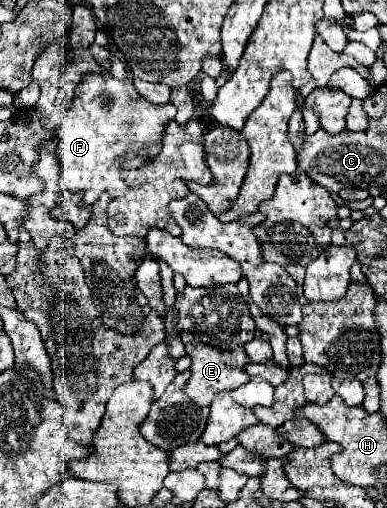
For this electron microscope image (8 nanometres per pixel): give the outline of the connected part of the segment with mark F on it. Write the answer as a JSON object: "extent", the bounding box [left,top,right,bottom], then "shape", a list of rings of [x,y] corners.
{"extent":[55,72,175,204],"shape":[[[89,72],[75,88],[73,106],[65,112],[65,120],[59,130],[59,144],[55,146],[55,156],[61,168],[61,186],[73,192],[83,192],[83,202],[93,204],[101,192],[109,192],[111,198],[123,196],[127,186],[119,174],[119,154],[123,150],[141,152],[129,156],[125,168],[137,168],[143,164],[145,156],[155,156],[159,152],[161,132],[165,124],[175,118],[173,104],[153,104],[139,96],[131,78],[107,78],[97,72]]]}

